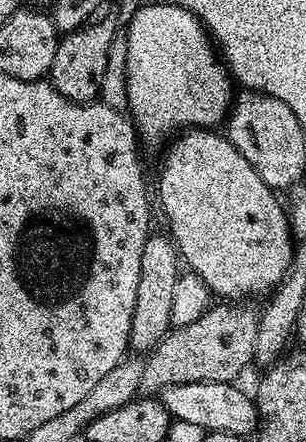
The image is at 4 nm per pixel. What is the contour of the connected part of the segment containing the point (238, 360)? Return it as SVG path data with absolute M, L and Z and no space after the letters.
M213 304L192 324L170 329L154 350L148 351L141 377L140 393L157 396L168 386L196 382L238 381L237 377L251 366L255 350L258 311L249 304Z

